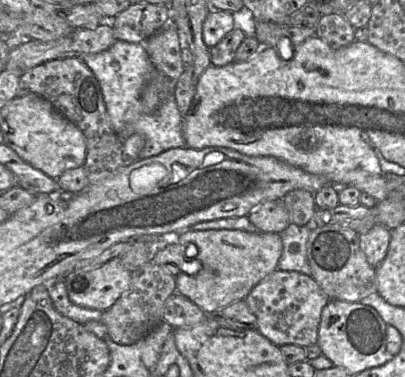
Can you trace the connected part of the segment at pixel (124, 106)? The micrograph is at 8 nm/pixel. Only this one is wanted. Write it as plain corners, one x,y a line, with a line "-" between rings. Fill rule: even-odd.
116,41
105,51
78,55
76,58
83,61
94,73
101,88
105,113
115,134
122,141
132,134
144,137
145,146
139,154
139,160
156,156
169,149
186,147
181,132
181,117
176,108
173,92
166,96
155,113
142,113
140,95
151,75
151,63
143,44

